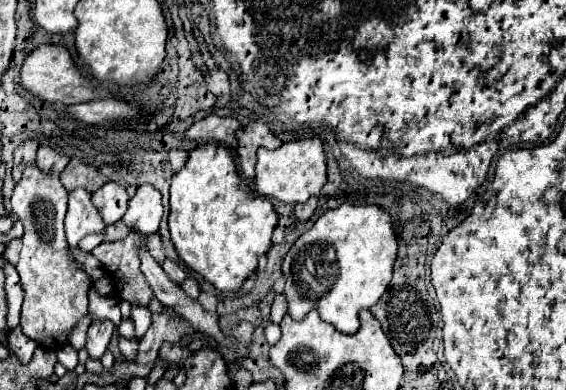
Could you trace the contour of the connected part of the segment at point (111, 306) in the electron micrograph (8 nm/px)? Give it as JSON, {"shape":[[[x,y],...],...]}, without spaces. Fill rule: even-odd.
{"shape":[[[91,282],[88,311],[92,321],[109,319],[114,323],[115,327],[118,327],[122,317],[118,301],[115,298],[99,296],[101,295],[97,293],[94,283]]]}

